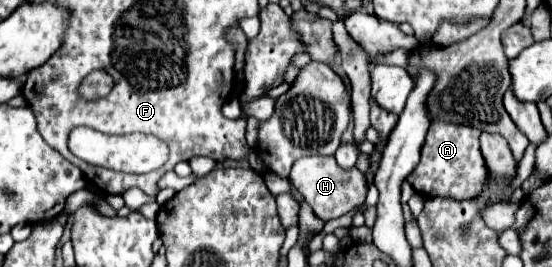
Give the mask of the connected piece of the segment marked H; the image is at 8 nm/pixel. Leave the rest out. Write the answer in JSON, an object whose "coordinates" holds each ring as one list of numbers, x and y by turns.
{"coordinates":[[301,157,289,175,293,187,305,197,305,201,313,207,315,215,323,221,337,219,355,207,365,203,369,185,367,177,361,171,341,171,335,157]]}

